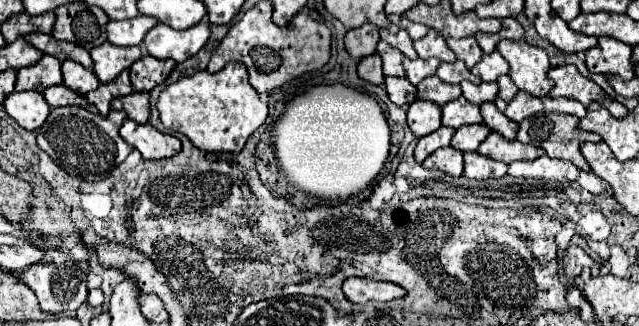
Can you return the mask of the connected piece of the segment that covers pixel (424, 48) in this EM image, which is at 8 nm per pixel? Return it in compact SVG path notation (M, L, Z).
M433 28L427 32L425 38L421 38L421 40L415 42L415 50L417 50L417 54L421 58L435 56L435 58L439 58L443 62L455 62L457 60L457 56L447 48L445 38L437 30L433 30Z

